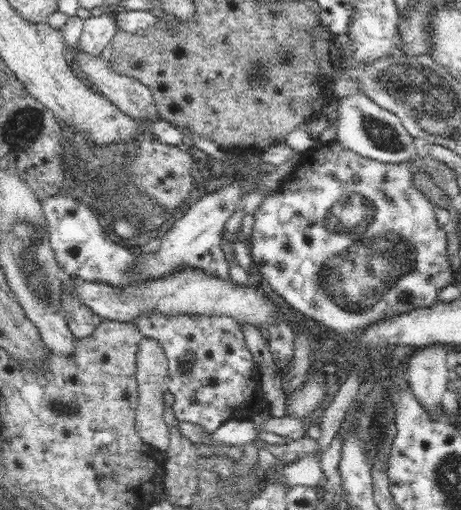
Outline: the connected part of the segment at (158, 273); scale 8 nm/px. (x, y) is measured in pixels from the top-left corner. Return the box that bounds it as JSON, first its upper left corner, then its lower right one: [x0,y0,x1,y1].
[137,180,245,280]

